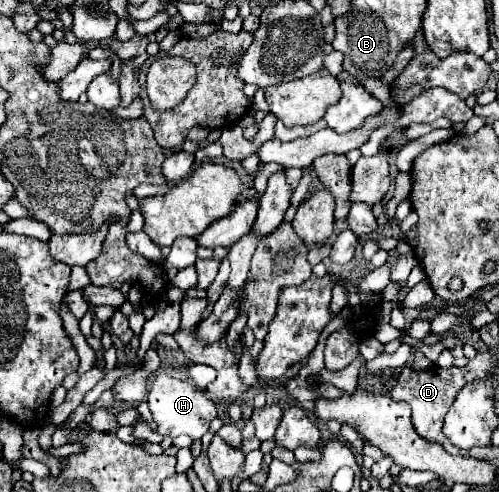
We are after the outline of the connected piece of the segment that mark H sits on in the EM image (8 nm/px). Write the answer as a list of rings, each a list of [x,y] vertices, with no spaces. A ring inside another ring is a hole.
[[[158,372],[152,378],[148,406],[150,406],[152,422],[156,424],[154,432],[162,434],[162,436],[168,434],[172,438],[176,434],[188,434],[190,438],[202,438],[208,432],[210,422],[216,418],[216,406],[206,394],[202,394],[192,382],[172,378],[164,372]]]

